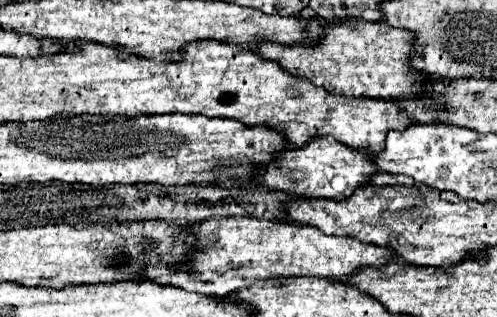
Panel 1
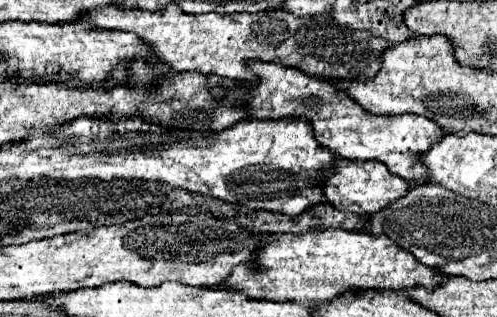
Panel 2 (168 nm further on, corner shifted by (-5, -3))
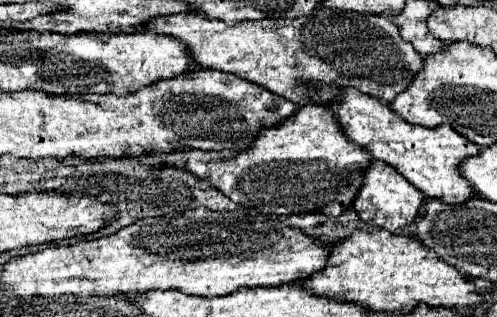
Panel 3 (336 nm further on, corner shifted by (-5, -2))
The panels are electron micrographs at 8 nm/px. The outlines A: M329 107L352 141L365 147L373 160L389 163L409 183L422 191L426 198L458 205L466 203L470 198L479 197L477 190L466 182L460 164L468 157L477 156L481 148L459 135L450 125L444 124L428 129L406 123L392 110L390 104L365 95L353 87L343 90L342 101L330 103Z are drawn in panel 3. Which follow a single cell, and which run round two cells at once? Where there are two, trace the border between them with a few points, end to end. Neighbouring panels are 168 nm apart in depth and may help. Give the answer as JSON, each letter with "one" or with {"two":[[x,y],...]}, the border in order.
{"A":"one"}

